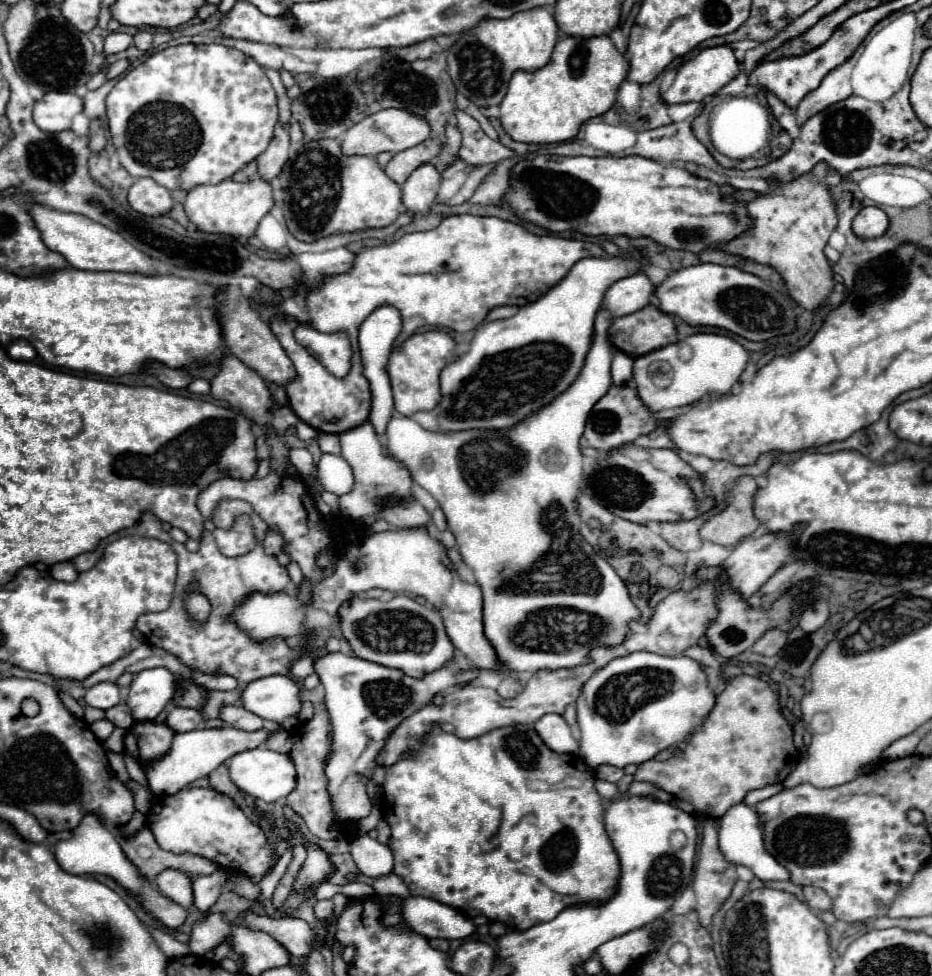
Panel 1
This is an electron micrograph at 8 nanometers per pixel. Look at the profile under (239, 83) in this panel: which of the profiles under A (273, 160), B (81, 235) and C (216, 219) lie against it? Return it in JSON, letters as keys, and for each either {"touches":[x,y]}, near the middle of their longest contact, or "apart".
{"A":{"touches":[269,142]},"B":"apart","C":{"touches":[208,184]}}

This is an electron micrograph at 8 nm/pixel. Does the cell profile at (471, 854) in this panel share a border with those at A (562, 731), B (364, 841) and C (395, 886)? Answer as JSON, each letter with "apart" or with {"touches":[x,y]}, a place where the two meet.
{"A":{"touches":[542,740]},"B":{"touches":[393,856]},"C":{"touches":[404,881]}}

